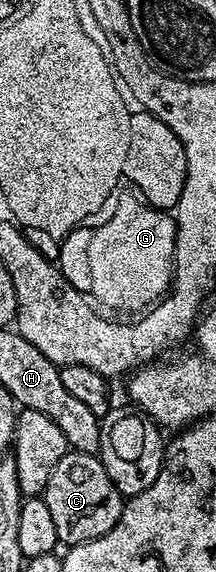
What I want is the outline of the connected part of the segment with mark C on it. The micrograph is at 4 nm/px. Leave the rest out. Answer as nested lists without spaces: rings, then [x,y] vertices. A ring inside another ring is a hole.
[[[66,452],[59,464],[55,464],[43,497],[55,520],[58,543],[69,546],[78,546],[106,534],[119,520],[123,505],[123,495],[111,484],[111,476],[107,476],[107,468],[97,454]]]

